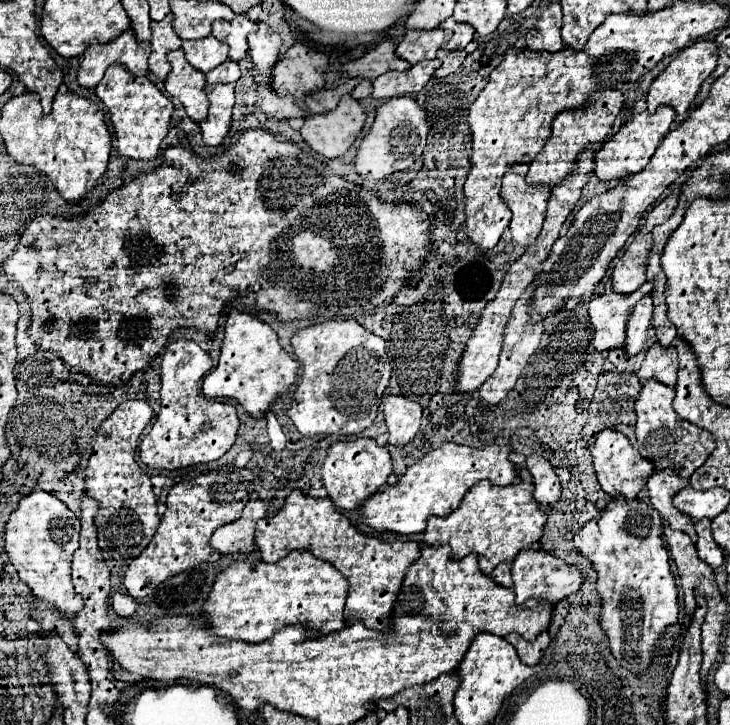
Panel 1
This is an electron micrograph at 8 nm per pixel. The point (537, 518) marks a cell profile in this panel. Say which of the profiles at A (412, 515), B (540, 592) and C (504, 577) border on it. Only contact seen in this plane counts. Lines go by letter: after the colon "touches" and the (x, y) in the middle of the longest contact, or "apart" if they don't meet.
A: touches (464, 496)
B: touches (521, 551)
C: touches (500, 563)

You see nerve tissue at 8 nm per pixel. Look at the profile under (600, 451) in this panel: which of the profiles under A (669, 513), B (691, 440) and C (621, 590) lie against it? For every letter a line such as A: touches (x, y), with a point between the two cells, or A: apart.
A: touches (647, 479)
B: touches (646, 459)
C: touches (624, 498)

